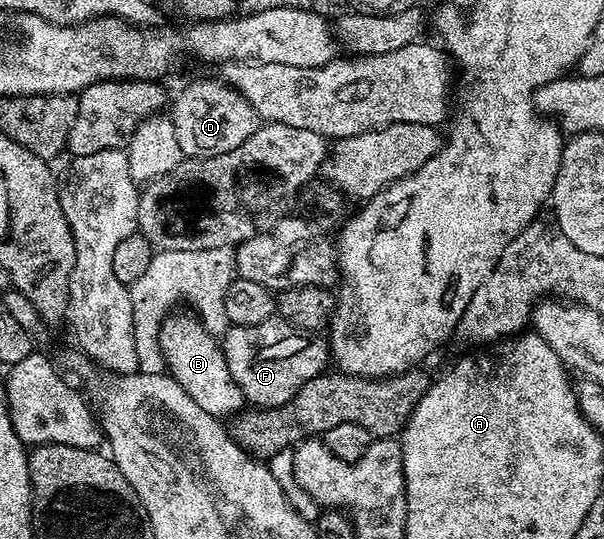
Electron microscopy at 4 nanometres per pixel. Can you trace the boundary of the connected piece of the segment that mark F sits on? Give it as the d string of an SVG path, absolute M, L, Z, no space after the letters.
M273 318L254 326L232 326L222 336L222 349L230 377L249 405L276 408L315 376L324 375L330 364L330 349L323 339L309 339L285 320Z

